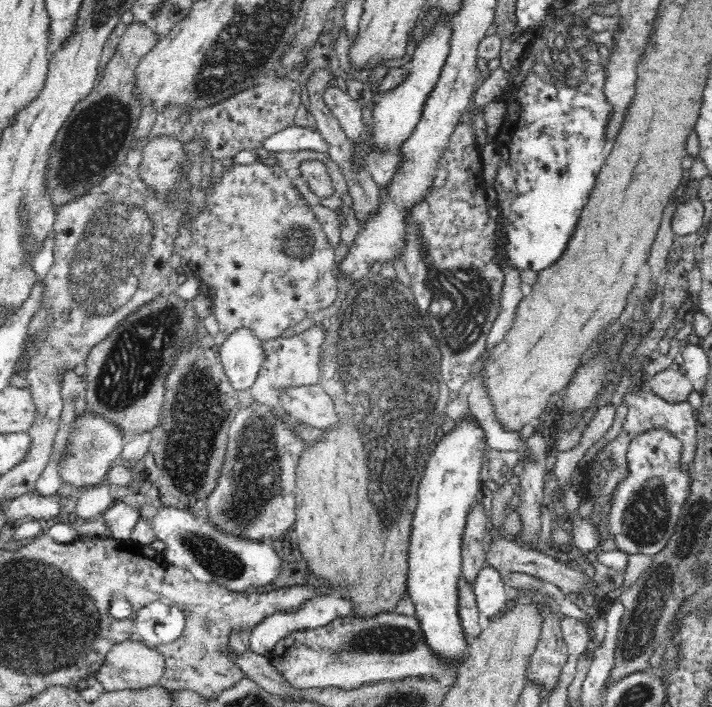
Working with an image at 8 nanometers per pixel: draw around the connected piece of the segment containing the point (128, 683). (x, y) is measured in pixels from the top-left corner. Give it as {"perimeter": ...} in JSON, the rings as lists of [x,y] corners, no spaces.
{"perimeter":[[[128,640],[118,643],[110,649],[95,677],[101,682],[104,691],[144,688],[152,686],[165,673],[165,655],[159,648],[150,646],[144,641]]]}

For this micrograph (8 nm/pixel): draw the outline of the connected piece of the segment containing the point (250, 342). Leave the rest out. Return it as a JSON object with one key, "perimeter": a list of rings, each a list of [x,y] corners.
{"perimeter":[[[238,328],[234,332],[229,333],[226,341],[218,348],[220,354],[220,368],[225,372],[229,382],[236,392],[240,390],[250,389],[258,377],[264,358],[262,351],[262,341],[254,336],[254,333],[247,328]]]}

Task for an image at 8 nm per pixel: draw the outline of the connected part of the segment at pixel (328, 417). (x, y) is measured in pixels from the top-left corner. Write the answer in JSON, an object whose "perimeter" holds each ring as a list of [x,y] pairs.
{"perimeter":[[[317,384],[284,389],[279,396],[282,410],[318,429],[332,429],[341,422],[334,399]]]}

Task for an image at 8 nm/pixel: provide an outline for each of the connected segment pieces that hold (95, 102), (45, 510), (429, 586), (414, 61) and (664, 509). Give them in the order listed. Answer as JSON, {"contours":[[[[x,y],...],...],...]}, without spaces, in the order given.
{"contours":[[[[140,23],[128,25],[114,52],[114,56],[102,72],[103,79],[94,86],[86,98],[74,105],[72,114],[60,126],[58,134],[48,150],[44,170],[44,191],[57,210],[62,205],[78,199],[112,174],[126,160],[134,146],[133,134],[138,126],[142,106],[134,99],[132,78],[140,58],[158,41],[153,26]]],[[[30,492],[11,500],[7,507],[6,519],[8,522],[18,521],[27,517],[33,520],[49,520],[58,516],[61,501],[55,494],[52,496],[40,496]]],[[[474,415],[468,420],[462,420],[454,426],[450,434],[440,433],[439,438],[424,462],[422,476],[417,488],[417,504],[411,523],[411,537],[408,551],[409,571],[407,576],[407,592],[415,606],[415,617],[421,621],[421,627],[427,638],[428,646],[434,652],[440,652],[442,658],[465,658],[468,655],[467,642],[464,637],[460,617],[458,617],[458,576],[461,572],[462,536],[466,527],[470,506],[481,494],[483,481],[480,480],[480,470],[484,466],[487,443],[486,431],[474,420]]],[[[438,23],[436,30],[430,34],[415,48],[409,61],[410,70],[406,80],[385,93],[377,93],[369,96],[368,100],[373,106],[371,119],[371,142],[375,146],[381,146],[384,150],[398,151],[398,146],[408,138],[408,134],[414,130],[418,118],[422,116],[424,100],[428,98],[430,90],[434,88],[436,80],[444,66],[444,60],[448,56],[448,42],[450,42],[451,28],[446,23]]],[[[652,429],[639,434],[628,447],[627,463],[629,464],[630,474],[625,478],[617,489],[613,492],[613,501],[609,510],[610,524],[607,526],[608,537],[613,538],[615,546],[627,554],[649,554],[653,556],[660,552],[678,523],[680,508],[686,502],[690,494],[690,472],[678,469],[678,458],[682,452],[680,441],[672,433],[664,429]]]]}

